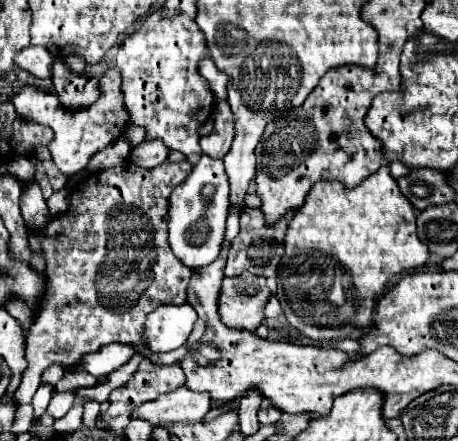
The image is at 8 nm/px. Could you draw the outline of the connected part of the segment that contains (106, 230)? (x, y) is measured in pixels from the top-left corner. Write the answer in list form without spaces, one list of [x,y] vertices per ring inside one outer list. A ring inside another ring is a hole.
[[[188,161],[162,163],[150,171],[130,165],[118,165],[100,173],[100,181],[86,177],[84,188],[76,187],[66,213],[52,217],[41,230],[31,230],[28,236],[32,253],[46,259],[46,293],[42,297],[42,309],[34,317],[34,325],[26,335],[28,369],[16,391],[18,403],[30,403],[44,369],[50,365],[72,367],[88,353],[98,351],[108,343],[140,343],[146,315],[160,305],[186,303],[186,287],[192,277],[192,269],[182,265],[168,245],[168,197],[176,185],[180,185],[192,165]]]

